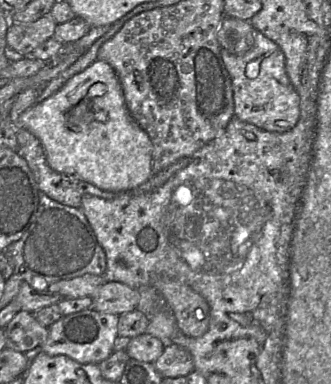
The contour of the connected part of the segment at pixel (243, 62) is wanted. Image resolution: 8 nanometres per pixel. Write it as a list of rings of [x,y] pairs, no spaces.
[[[253,27],[254,45],[244,55],[221,49],[232,82],[234,116],[269,132],[287,132],[300,117],[300,98],[286,72],[281,48]]]

